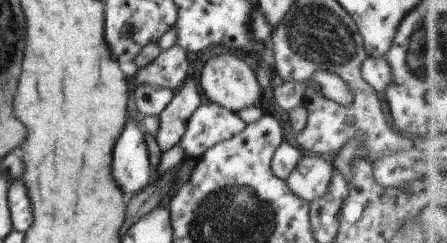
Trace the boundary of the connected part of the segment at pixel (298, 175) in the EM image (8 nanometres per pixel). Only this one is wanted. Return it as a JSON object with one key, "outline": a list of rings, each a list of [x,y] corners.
{"outline":[[[306,154],[287,176],[286,183],[291,192],[310,203],[327,194],[333,174],[335,168],[329,158]]]}

